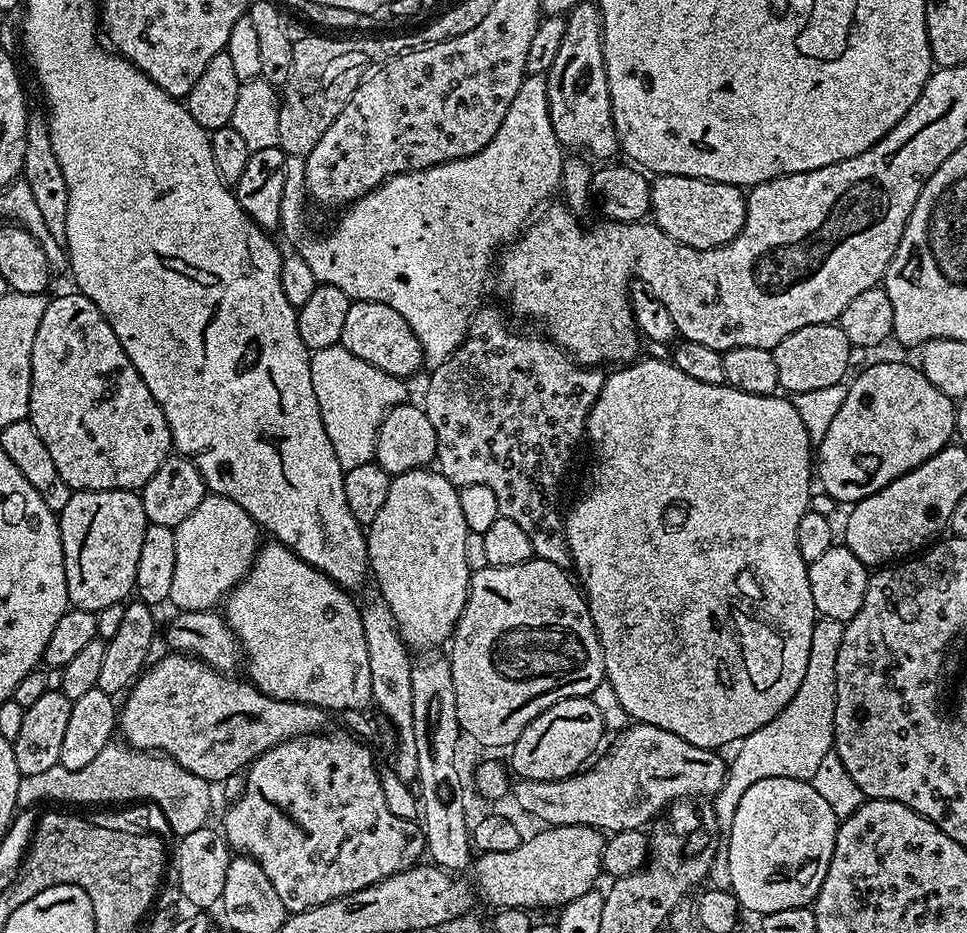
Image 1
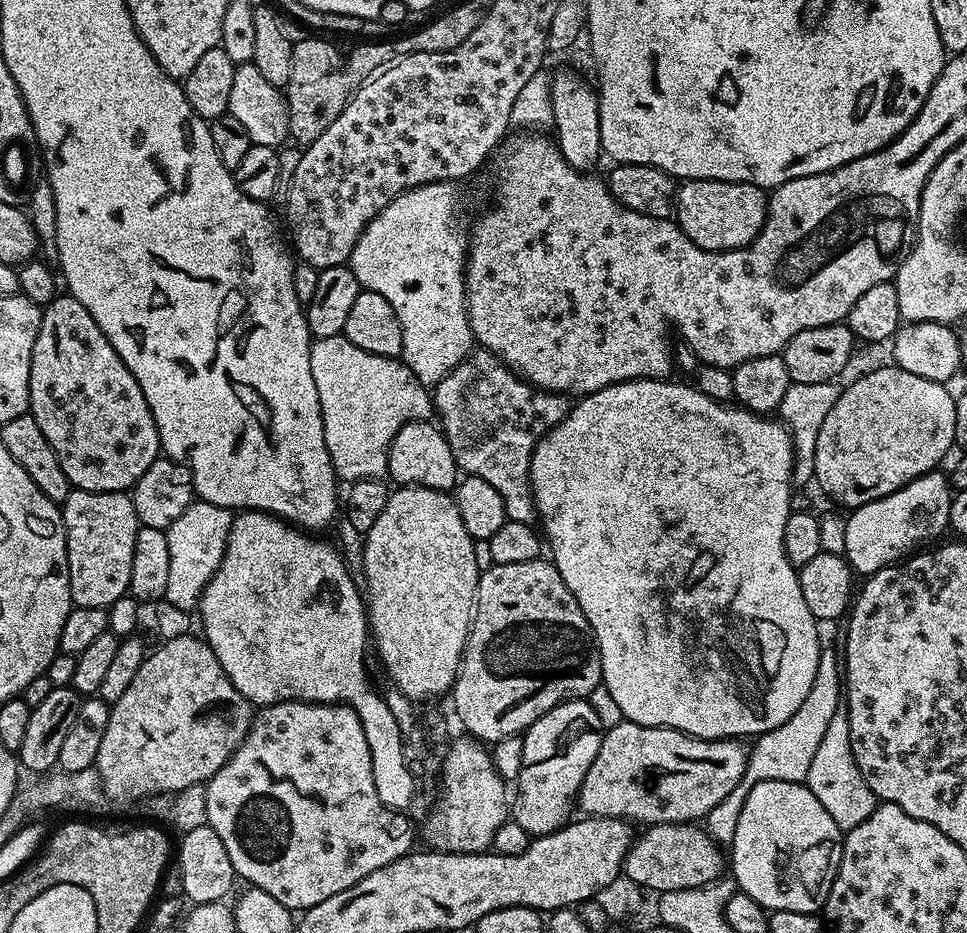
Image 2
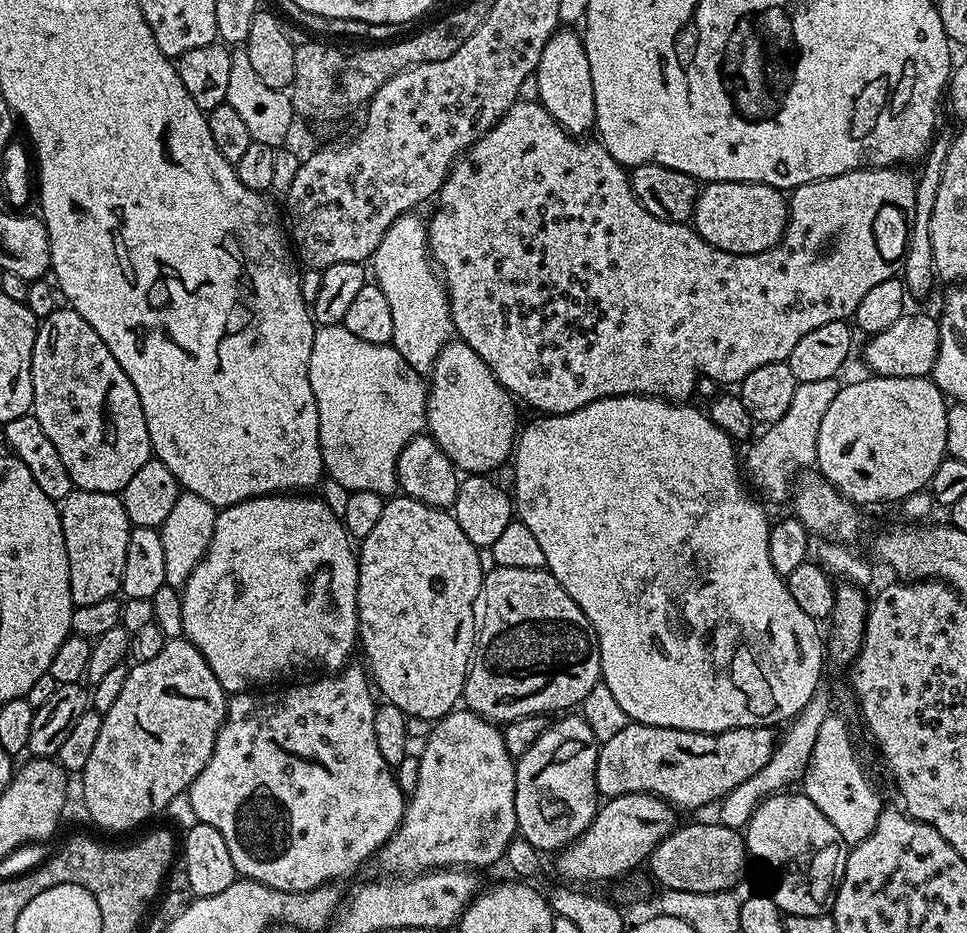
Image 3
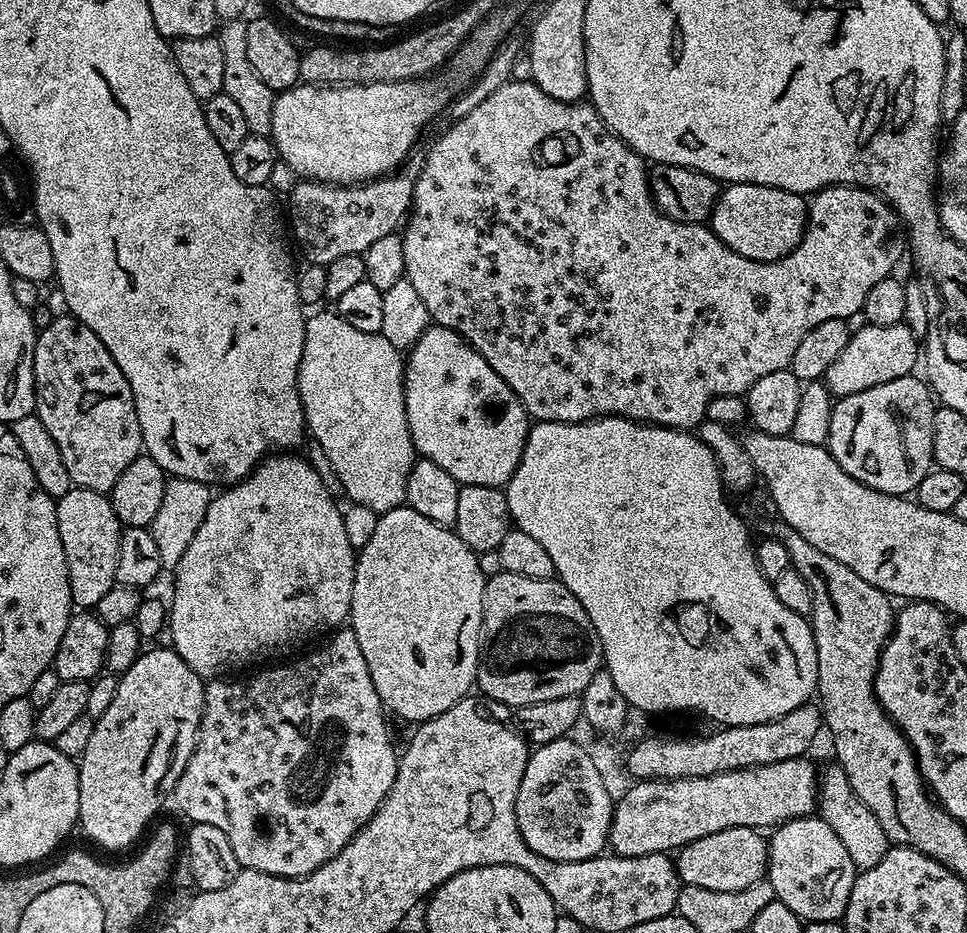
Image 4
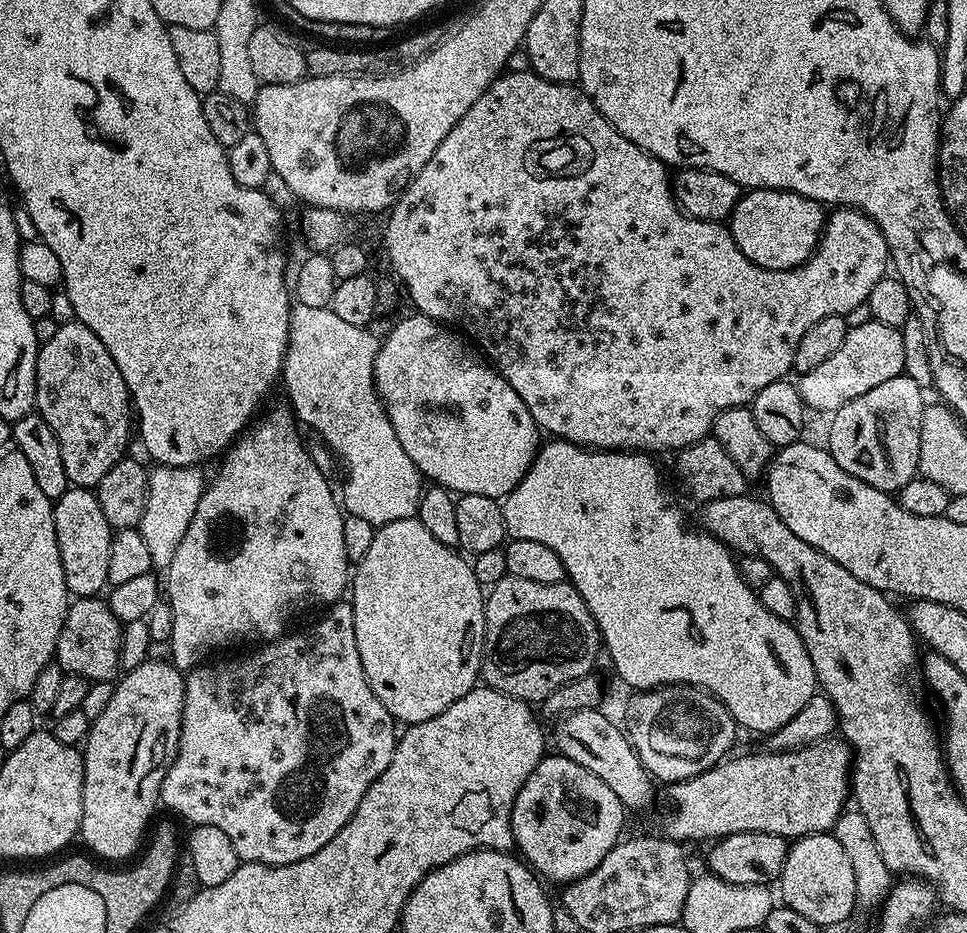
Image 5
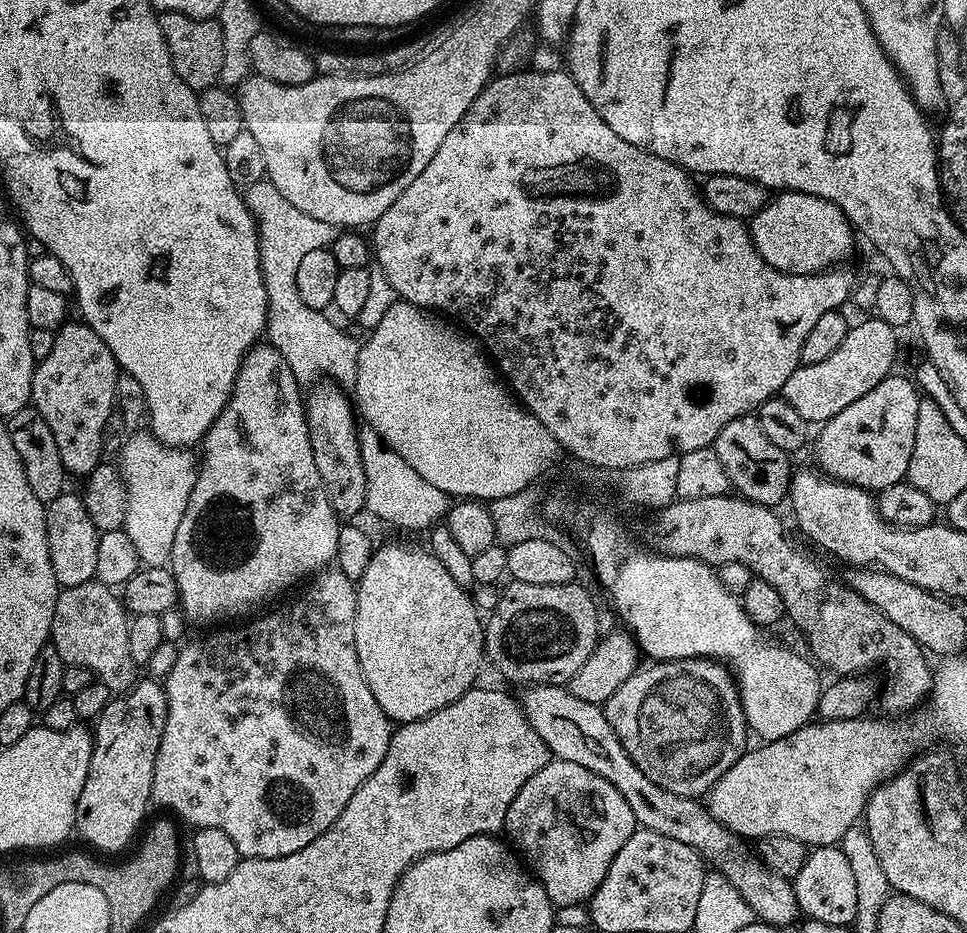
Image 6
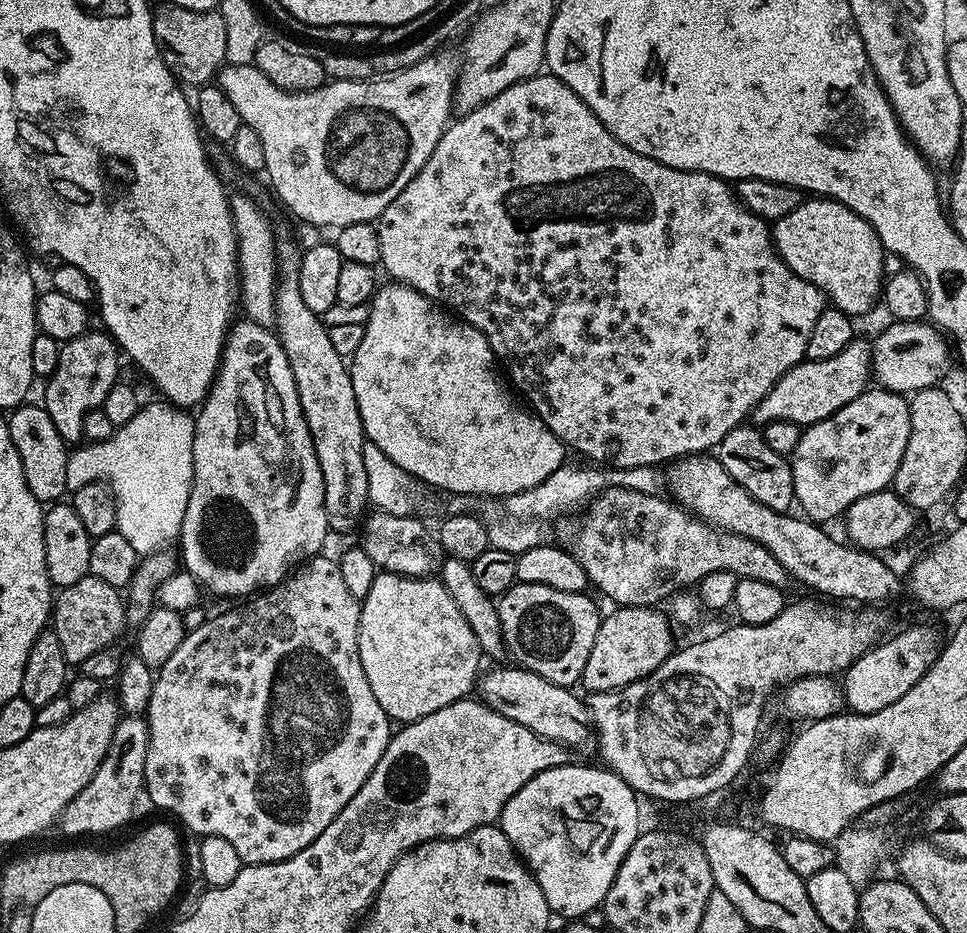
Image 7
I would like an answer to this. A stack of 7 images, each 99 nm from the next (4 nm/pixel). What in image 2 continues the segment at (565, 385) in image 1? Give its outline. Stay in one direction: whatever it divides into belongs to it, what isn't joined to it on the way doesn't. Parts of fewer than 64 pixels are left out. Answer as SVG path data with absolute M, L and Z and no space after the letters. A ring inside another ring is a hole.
M472 350L456 368L436 383L431 398L435 415L438 417L438 427L448 440L457 469L464 476L477 476L482 478L482 482L490 482L490 486L494 486L494 490L502 494L502 506L508 519L535 525L538 517L536 503L532 497L532 483L528 481L528 464L540 437L546 435L555 424L562 422L568 415L569 397L559 392L545 392L543 388L529 384L492 352Z

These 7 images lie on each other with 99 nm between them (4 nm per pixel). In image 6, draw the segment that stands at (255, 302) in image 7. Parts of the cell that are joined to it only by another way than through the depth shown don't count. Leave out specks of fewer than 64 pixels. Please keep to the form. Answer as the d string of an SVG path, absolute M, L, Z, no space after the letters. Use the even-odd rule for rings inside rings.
M267 178L254 182L254 186L243 189L242 195L246 206L252 212L252 217L256 219L256 227L260 230L260 269L268 299L267 343L276 348L278 354L282 354L282 358L286 358L286 366L290 366L296 383L301 386L315 385L325 379L323 376L329 376L327 378L329 381L340 386L355 385L360 353L358 340L347 336L334 321L327 320L324 312L310 310L310 306L306 306L302 298L298 298L298 265L302 262L302 258L305 254L310 254L310 250L321 248L325 241L336 240L340 233L339 228L336 225L326 227L322 222L318 222L318 218L310 218L310 214L302 214L298 206L293 206L290 202L286 202L286 198L282 198L278 186L271 184Z

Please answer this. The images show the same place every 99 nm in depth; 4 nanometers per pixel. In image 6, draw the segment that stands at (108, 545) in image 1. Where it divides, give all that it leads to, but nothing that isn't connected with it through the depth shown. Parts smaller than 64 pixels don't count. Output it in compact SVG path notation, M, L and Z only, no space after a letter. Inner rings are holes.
M65 490L58 498L47 501L44 517L50 562L54 566L54 574L60 587L82 586L82 582L96 579L98 538L101 533L94 526L94 522L90 522L90 514L86 514L83 499L77 493L75 496L71 490Z

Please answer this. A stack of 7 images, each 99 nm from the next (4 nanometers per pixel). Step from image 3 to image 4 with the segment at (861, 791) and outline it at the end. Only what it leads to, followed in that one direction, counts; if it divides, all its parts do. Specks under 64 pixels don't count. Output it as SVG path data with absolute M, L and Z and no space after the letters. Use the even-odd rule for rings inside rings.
M835 762L829 764L829 768L825 772L823 769L818 776L818 815L830 826L830 830L834 830L834 834L838 834L838 839L842 841L842 846L846 846L856 869L876 866L890 847L886 830L882 830L878 818L874 818L870 806L866 806L866 802L854 794L854 786L850 786L850 778L846 778L840 765Z

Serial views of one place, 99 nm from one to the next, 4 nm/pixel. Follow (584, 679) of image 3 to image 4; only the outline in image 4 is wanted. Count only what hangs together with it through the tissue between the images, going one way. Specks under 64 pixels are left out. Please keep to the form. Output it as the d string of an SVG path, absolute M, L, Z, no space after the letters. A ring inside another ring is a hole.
M503 570L485 579L480 661L476 667L475 683L483 695L502 702L510 710L530 706L530 702L580 696L590 678L602 668L603 655L594 622L590 622L586 610L582 610L582 602L578 602L578 598L574 598L574 594L570 594L559 579L522 578L522 574L510 574Z

